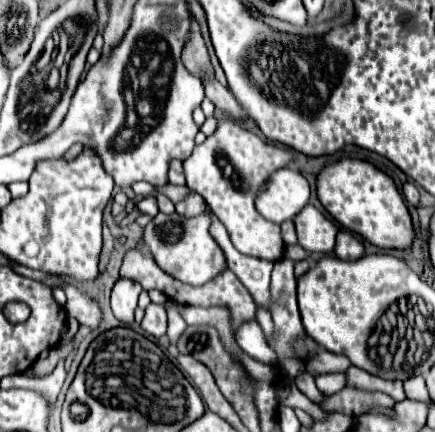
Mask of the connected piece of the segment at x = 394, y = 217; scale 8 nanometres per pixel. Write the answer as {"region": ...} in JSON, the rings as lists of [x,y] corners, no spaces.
{"region":[[[340,158],[326,164],[316,178],[316,190],[322,206],[342,228],[360,234],[364,240],[380,248],[410,248],[414,230],[408,208],[394,180],[370,162],[358,158]]]}

